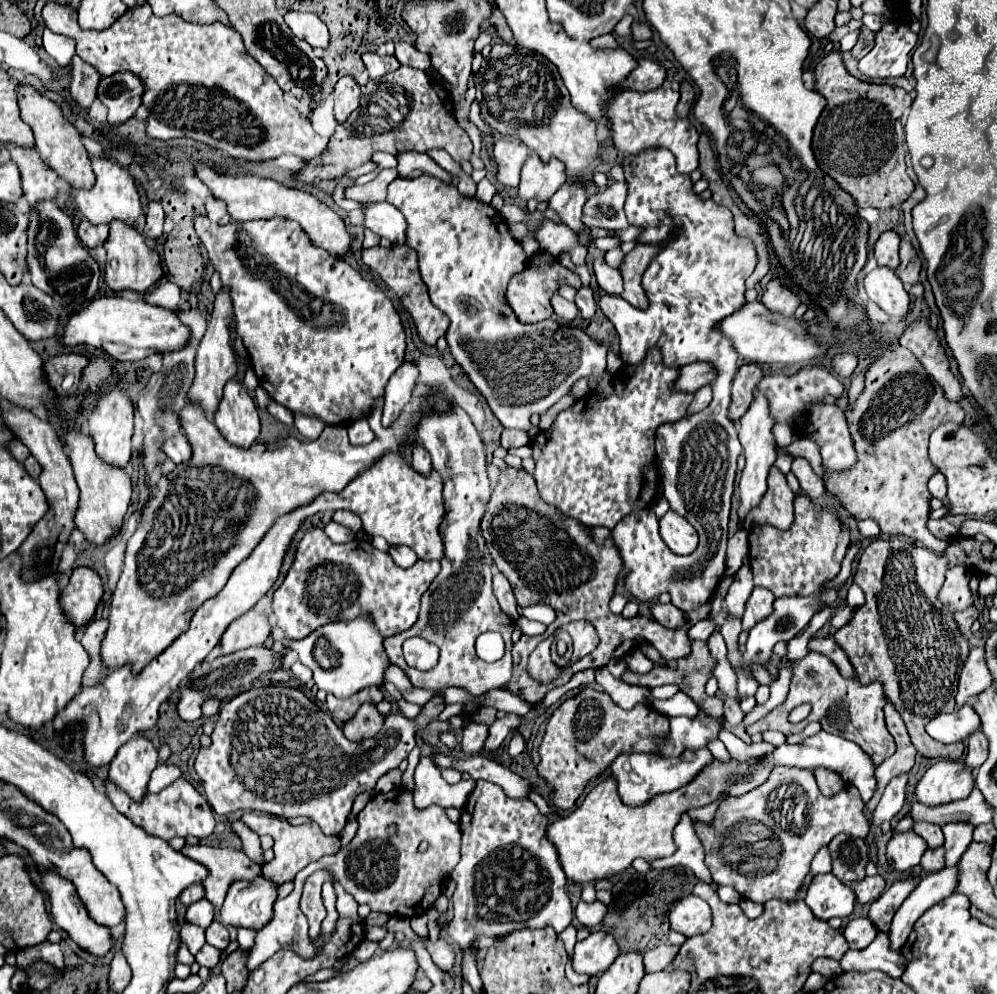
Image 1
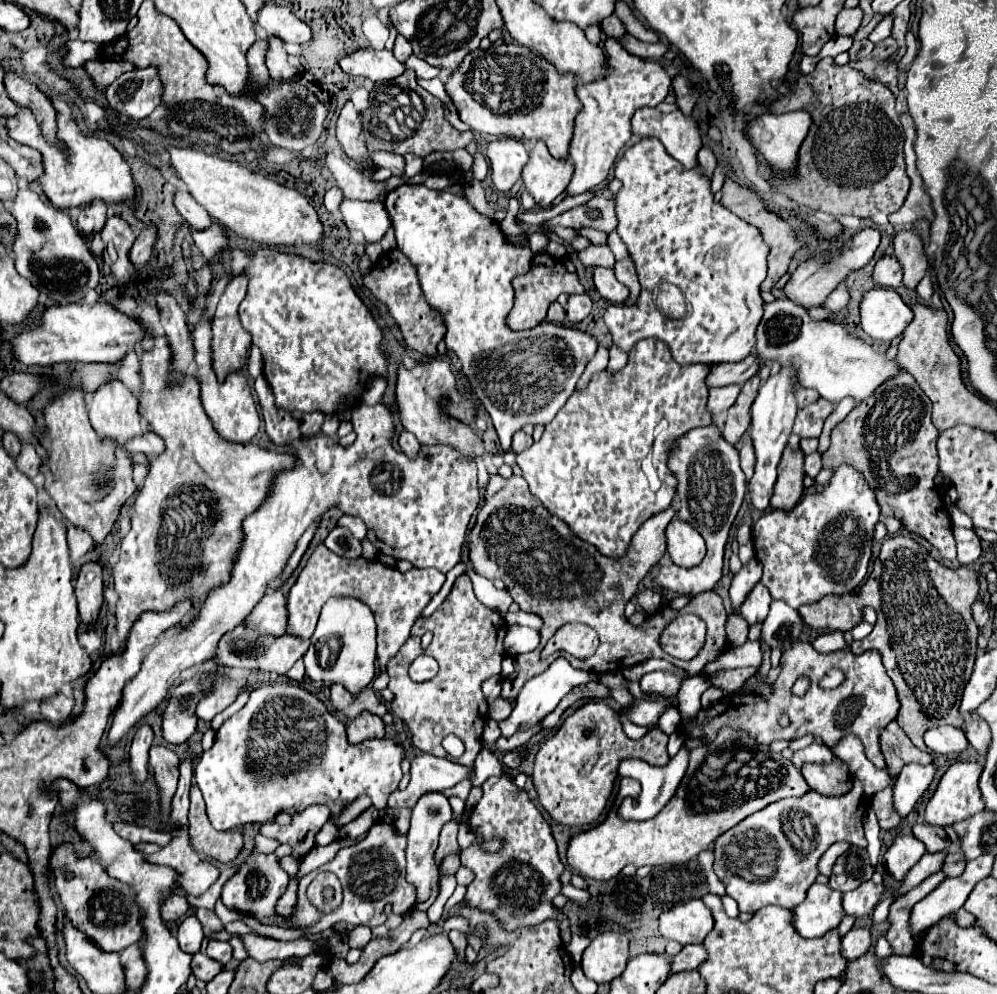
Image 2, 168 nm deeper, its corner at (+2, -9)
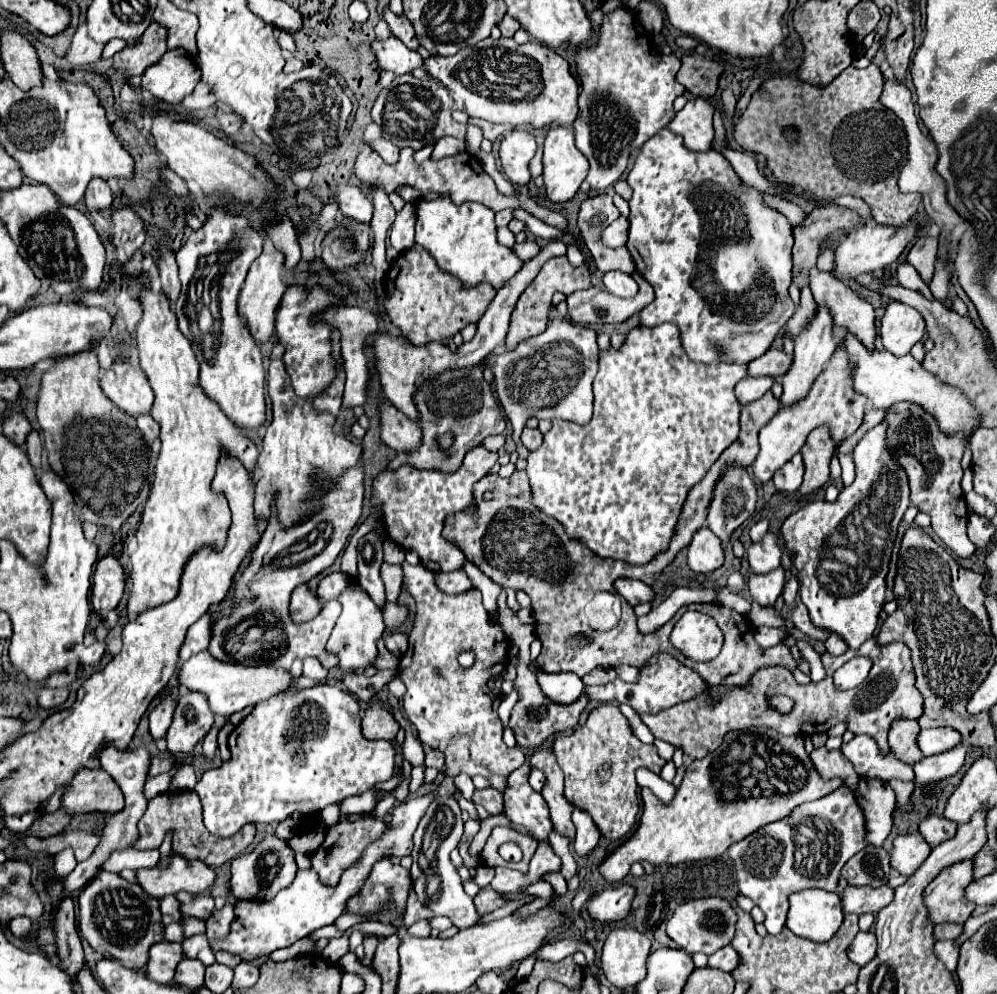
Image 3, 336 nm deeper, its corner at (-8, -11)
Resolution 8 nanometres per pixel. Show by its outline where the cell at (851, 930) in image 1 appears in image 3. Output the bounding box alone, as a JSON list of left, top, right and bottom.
[847,932,877,966]

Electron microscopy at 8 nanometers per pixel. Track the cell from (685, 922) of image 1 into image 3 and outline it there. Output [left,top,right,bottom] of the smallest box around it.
[667,896,737,956]

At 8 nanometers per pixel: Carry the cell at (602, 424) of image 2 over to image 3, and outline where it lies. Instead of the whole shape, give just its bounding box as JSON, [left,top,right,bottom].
[527,322,747,564]

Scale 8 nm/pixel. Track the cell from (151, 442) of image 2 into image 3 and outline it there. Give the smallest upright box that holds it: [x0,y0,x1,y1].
[137,414,159,440]

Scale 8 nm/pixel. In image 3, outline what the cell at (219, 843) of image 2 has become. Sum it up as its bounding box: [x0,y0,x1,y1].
[133,790,255,866]

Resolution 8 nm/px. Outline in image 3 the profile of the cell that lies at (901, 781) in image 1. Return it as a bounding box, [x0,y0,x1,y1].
[913,744,967,786]

